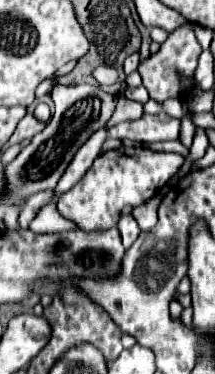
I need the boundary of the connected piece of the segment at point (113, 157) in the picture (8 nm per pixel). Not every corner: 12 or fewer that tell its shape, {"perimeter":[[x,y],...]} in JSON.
{"perimeter":[[148,147],[98,155],[58,201],[82,231],[152,199],[184,157]]}

